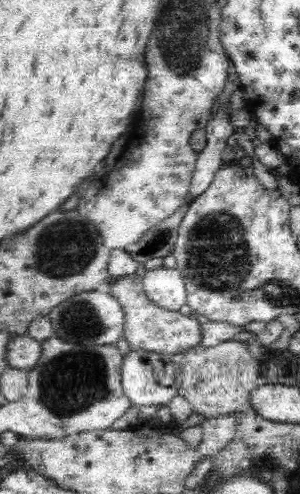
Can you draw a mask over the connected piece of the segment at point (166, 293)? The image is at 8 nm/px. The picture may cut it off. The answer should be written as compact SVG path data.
M155 268L142 278L142 289L148 302L160 310L180 312L187 305L187 291L183 277L176 269Z

